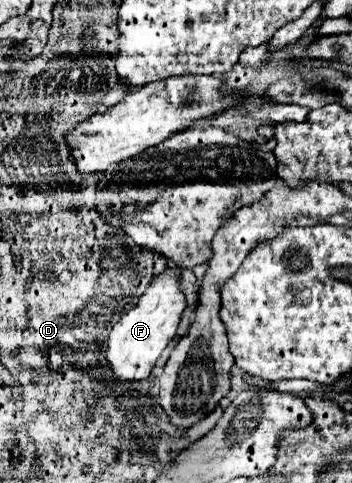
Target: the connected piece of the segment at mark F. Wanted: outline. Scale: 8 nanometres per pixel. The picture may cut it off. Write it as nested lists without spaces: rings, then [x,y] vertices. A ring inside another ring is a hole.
[[[169,265],[159,277],[153,277],[147,291],[139,297],[139,303],[125,313],[111,329],[107,341],[107,365],[113,373],[115,381],[143,381],[151,375],[159,355],[167,347],[167,343],[175,337],[179,317],[185,309],[185,295],[179,291],[181,269]]]

